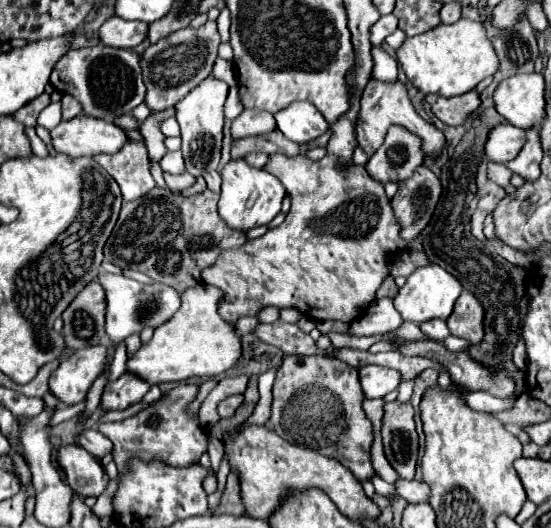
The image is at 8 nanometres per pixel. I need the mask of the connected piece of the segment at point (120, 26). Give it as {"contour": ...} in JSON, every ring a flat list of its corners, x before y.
{"contour":[[112,16,100,26,98,38,104,46,134,48,146,38,146,32,148,32,148,24,144,22,128,22,118,16]]}

